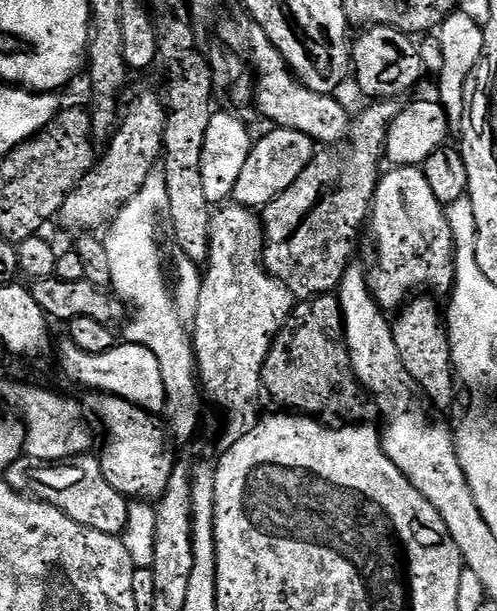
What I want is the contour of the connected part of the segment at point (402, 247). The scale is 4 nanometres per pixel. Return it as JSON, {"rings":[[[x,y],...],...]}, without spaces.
{"rings":[[[398,166],[376,184],[370,211],[372,238],[376,241],[376,263],[367,267],[368,287],[385,312],[399,311],[415,286],[447,295],[455,280],[455,242],[445,214],[446,207],[434,196],[423,169]]]}

